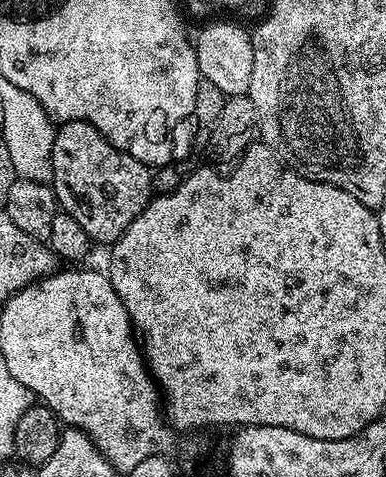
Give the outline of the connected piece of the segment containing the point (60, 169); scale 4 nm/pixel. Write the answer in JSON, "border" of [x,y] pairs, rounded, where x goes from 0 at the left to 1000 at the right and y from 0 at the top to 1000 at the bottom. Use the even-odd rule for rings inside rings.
{"border":[[[218,252],[166,256],[142,270],[135,352],[135,388],[153,434],[207,468],[244,512],[295,509],[394,413],[391,350],[293,306],[246,264]]]}

